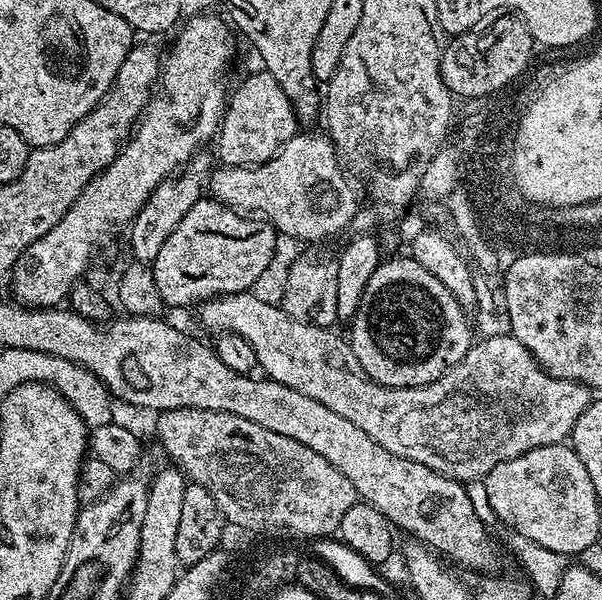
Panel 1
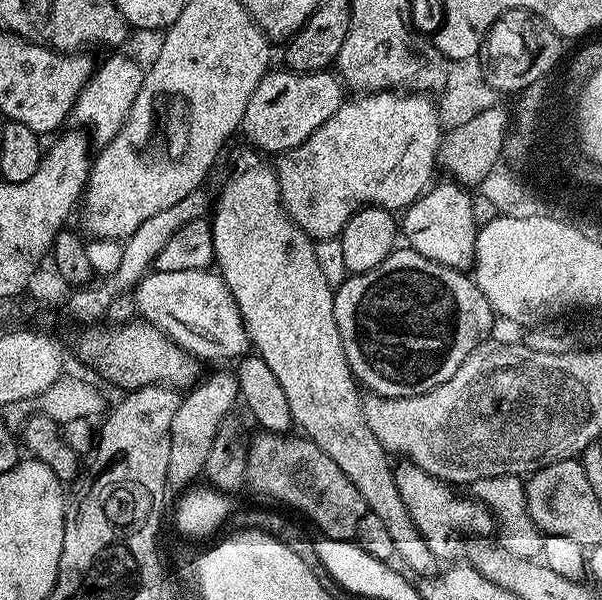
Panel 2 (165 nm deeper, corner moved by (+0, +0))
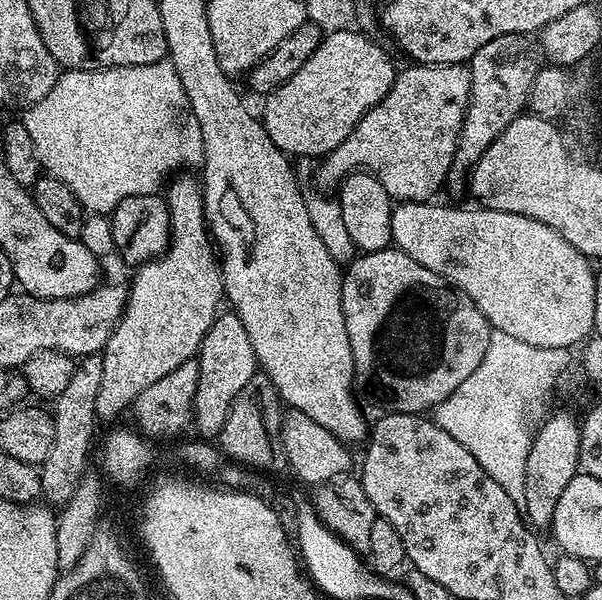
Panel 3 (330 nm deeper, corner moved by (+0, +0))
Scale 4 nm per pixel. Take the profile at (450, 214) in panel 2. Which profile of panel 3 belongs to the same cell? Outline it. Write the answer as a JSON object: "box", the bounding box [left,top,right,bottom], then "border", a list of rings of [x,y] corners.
{"box":[446,38,538,192],"border":[[[501,38],[486,42],[478,54],[474,54],[470,61],[470,102],[466,106],[466,118],[462,122],[462,130],[458,134],[456,143],[456,153],[452,169],[448,172],[446,181],[447,191],[460,192],[465,191],[466,181],[470,176],[470,169],[482,158],[482,154],[492,145],[494,138],[514,122],[514,118],[521,115],[529,107],[528,95],[531,93],[531,86],[534,85],[534,78],[538,71],[538,63],[528,52],[512,52],[509,56],[504,56],[508,52],[509,41]]]}

